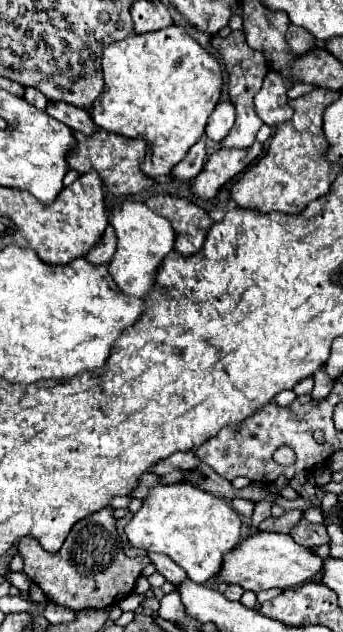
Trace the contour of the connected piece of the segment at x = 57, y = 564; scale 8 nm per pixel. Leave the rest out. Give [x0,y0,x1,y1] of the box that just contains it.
[18,506,150,612]

